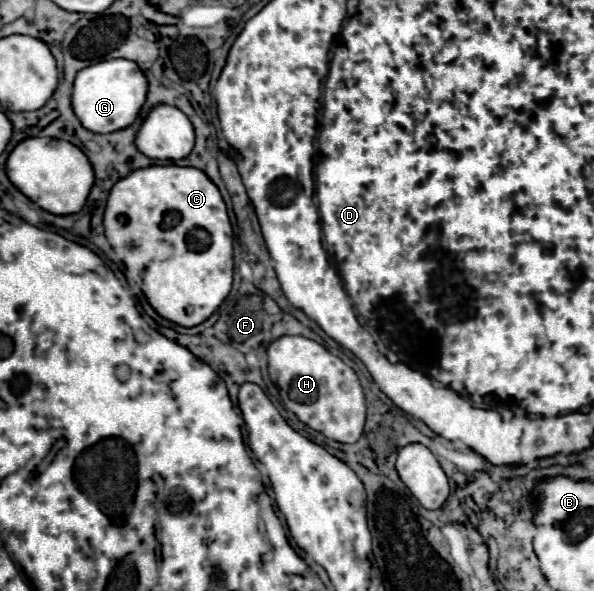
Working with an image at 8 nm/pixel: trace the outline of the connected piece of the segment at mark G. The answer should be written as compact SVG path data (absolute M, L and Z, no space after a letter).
M116 58L102 60L78 72L72 90L72 108L80 118L82 126L92 132L116 132L128 128L140 114L142 104L146 102L148 80L136 62Z

